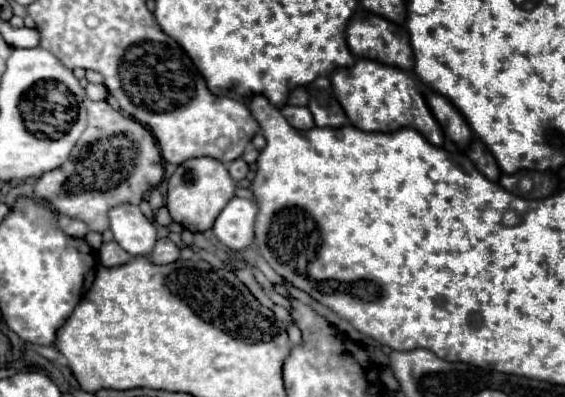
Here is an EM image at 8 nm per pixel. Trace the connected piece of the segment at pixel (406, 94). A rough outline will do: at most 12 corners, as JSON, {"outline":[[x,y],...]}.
{"outline":[[372,60],[336,70],[332,88],[364,132],[442,130],[416,80]]}

